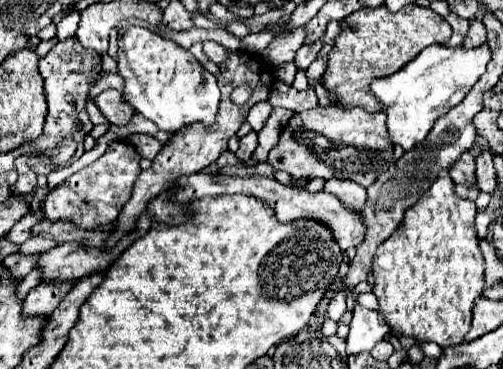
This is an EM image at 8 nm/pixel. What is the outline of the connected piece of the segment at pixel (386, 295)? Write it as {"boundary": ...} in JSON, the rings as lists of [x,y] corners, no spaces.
{"boundary":[[[444,171],[432,183],[430,191],[406,211],[402,227],[382,243],[374,255],[374,295],[380,301],[380,309],[388,323],[400,331],[400,335],[414,335],[416,341],[434,341],[440,347],[450,347],[462,343],[470,329],[474,299],[480,297],[484,287],[484,259],[478,245],[478,235],[474,227],[476,205],[470,199],[462,199],[454,191],[456,183],[450,173]]]}

